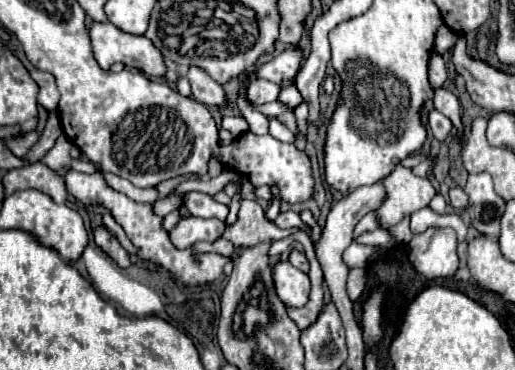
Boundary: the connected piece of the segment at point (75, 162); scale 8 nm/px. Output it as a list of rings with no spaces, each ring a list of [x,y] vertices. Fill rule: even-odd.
[[[62,134],[56,141],[55,145],[47,154],[43,160],[43,164],[47,164],[51,170],[61,170],[63,166],[69,166],[69,168],[75,168],[75,170],[81,170],[81,172],[95,172],[99,170],[95,164],[89,164],[89,162],[83,162],[80,159],[73,159],[70,156],[70,149],[73,143]]]

